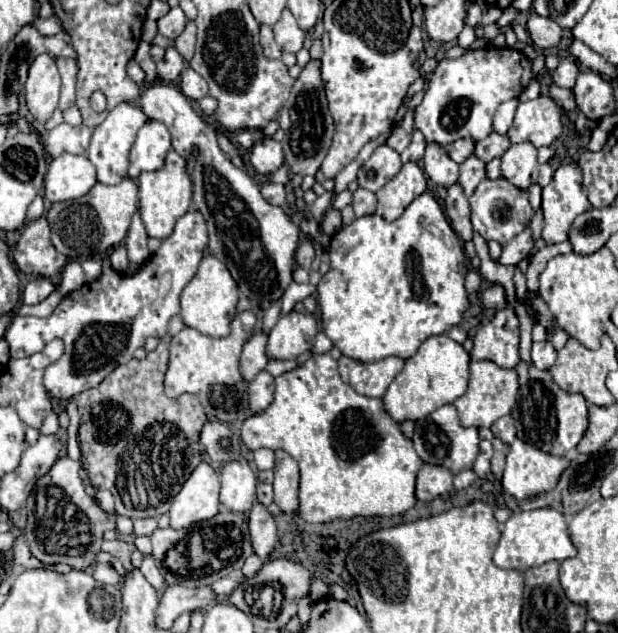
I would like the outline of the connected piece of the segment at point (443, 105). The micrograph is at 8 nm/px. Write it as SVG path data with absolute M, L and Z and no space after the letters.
M485 46L481 50L469 50L461 58L455 60L441 60L437 70L429 78L429 90L417 108L415 114L415 128L419 128L425 134L427 142L439 142L439 144L451 144L459 138L473 138L483 140L493 132L493 114L497 106L509 98L517 98L533 80L531 60L513 48L493 48Z

